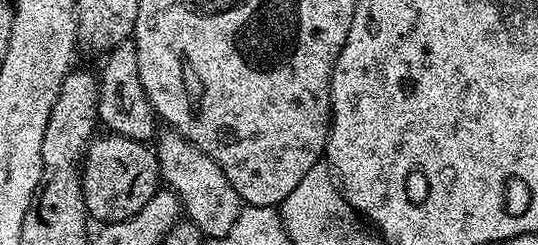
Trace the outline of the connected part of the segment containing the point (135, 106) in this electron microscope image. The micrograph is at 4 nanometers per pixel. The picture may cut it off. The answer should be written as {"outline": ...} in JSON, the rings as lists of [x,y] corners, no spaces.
{"outline":[[[129,40],[118,44],[114,49],[107,51],[104,60],[104,67],[98,70],[100,95],[96,105],[96,117],[99,125],[105,131],[120,134],[123,138],[145,144],[151,143],[157,133],[158,115],[152,109],[150,100],[142,88],[142,76],[138,76],[138,52],[135,41]]]}

